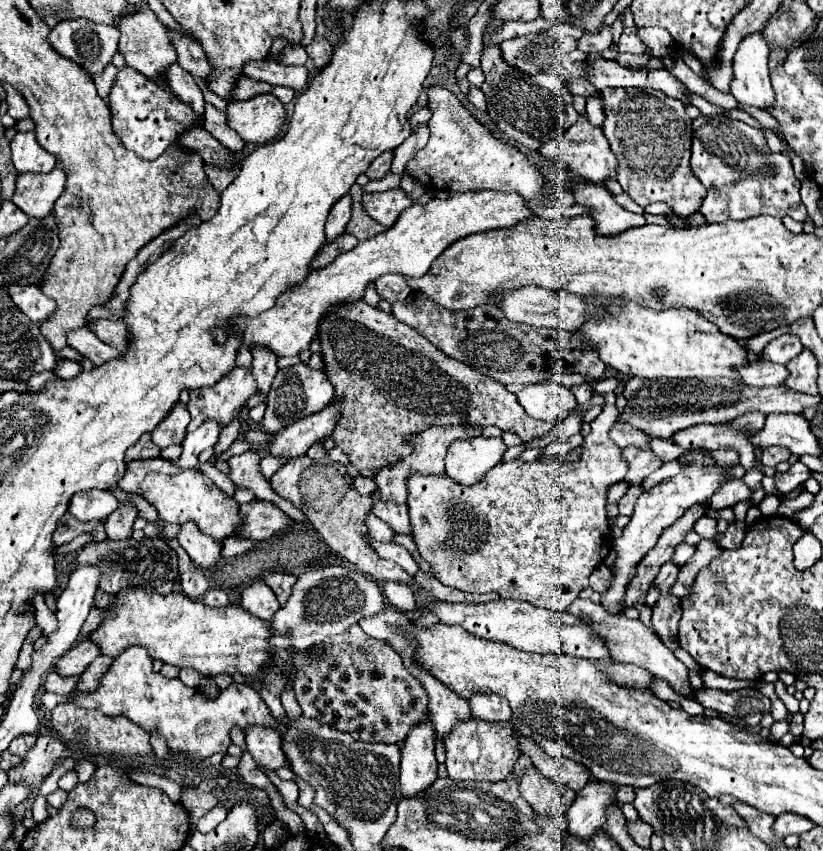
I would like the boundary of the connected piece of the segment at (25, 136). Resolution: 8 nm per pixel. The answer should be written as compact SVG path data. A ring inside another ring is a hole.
M16 132L10 146L18 172L50 172L56 166L56 158L36 142L34 132Z

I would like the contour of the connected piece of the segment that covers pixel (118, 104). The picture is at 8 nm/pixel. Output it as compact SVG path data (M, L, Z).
M118 68L114 86L110 90L110 112L112 112L112 128L116 132L116 136L122 140L122 144L136 152L142 160L156 160L170 144L174 144L178 140L178 134L184 132L190 126L196 126L196 116L192 112L192 108L188 104L184 104L180 98L176 98L168 88L162 88L160 84L156 84L154 80L148 80L144 74L136 72L134 68Z

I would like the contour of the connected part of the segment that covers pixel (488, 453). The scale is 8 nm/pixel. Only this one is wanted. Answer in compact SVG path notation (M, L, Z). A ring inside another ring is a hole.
M470 438L456 440L446 454L446 476L458 484L474 484L496 466L506 452L500 438Z

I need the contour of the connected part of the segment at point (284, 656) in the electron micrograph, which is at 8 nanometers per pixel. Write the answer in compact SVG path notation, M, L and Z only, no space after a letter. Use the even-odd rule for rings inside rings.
M326 566L300 574L286 606L280 608L272 618L274 628L272 644L278 650L278 654L272 664L274 668L262 674L260 678L262 684L266 684L274 694L280 694L284 686L290 682L290 678L284 674L280 666L280 662L288 660L288 648L294 650L312 648L328 636L346 632L352 624L358 624L364 616L380 614L384 608L388 608L388 602L382 594L382 586L352 566Z

